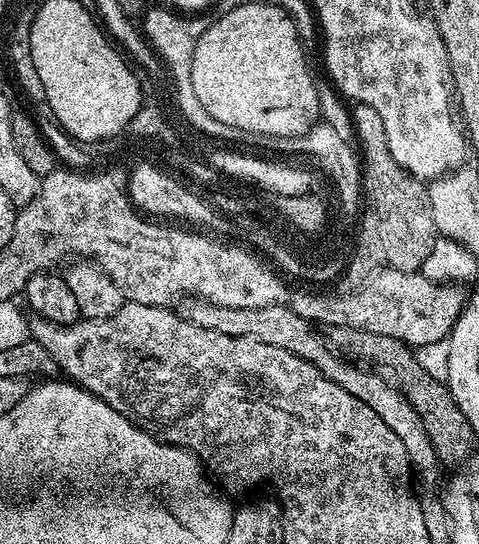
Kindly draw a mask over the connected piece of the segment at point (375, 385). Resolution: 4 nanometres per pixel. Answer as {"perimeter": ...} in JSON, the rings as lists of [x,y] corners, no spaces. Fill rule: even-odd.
{"perimeter":[[[199,297],[193,298],[191,301],[193,303],[188,303],[182,308],[182,314],[194,325],[234,337],[257,339],[266,345],[278,345],[282,349],[302,357],[307,363],[314,364],[326,378],[334,380],[350,394],[370,405],[390,425],[390,429],[394,429],[394,433],[398,433],[402,445],[406,445],[406,453],[412,462],[412,470],[419,486],[421,483],[424,487],[432,487],[439,481],[440,470],[442,470],[440,458],[437,457],[434,445],[426,433],[420,414],[413,409],[410,401],[406,401],[406,397],[402,397],[402,393],[396,390],[379,371],[369,369],[359,362],[349,361],[333,351],[328,346],[325,336],[321,332],[319,335],[315,331],[317,328],[309,320],[302,318],[297,311],[286,306],[258,307],[256,309],[219,307]]]}

